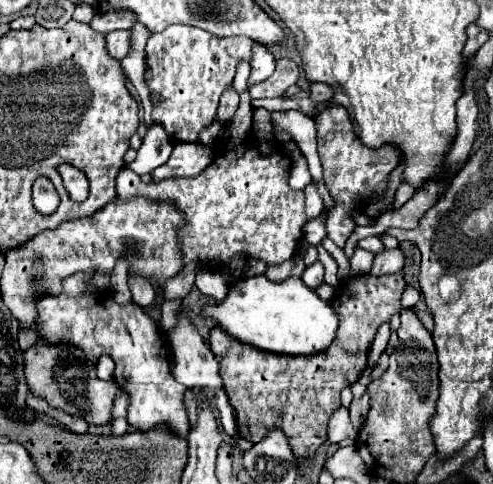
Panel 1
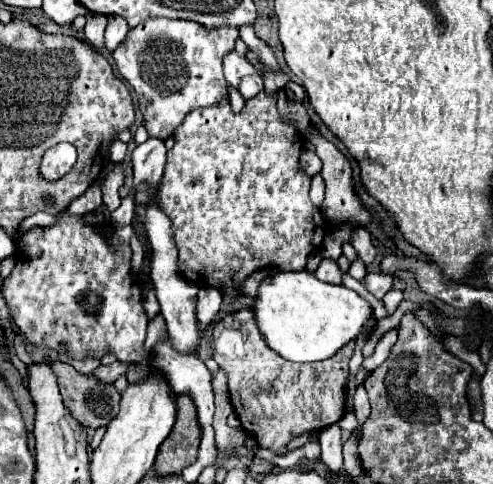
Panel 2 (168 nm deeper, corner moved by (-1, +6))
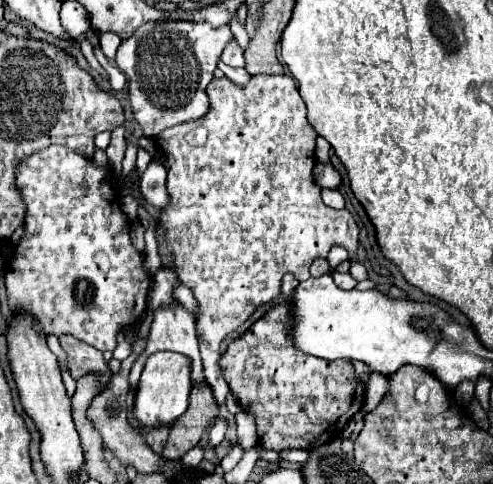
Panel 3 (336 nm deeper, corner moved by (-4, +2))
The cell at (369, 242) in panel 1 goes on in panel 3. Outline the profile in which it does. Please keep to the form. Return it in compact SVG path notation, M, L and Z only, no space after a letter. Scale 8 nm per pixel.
M333 246L329 256L327 256L327 260L329 260L331 268L337 268L343 260L347 260L347 250L343 246Z

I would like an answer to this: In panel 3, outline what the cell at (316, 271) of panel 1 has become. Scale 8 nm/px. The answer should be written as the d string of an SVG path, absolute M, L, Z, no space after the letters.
M331 272L333 274L333 280L335 280L335 284L341 288L341 290L353 290L355 288L355 280L351 278L351 274L339 274L339 272Z

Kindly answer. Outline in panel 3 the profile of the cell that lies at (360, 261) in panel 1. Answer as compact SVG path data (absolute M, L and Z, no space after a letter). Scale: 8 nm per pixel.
M259 74L251 76L245 86L237 86L229 78L213 78L207 86L207 96L211 106L203 118L171 126L155 136L157 148L167 158L169 192L169 204L159 218L157 244L161 266L173 268L197 300L195 326L205 380L213 388L219 406L223 406L229 386L219 368L221 342L261 304L281 294L283 274L291 272L299 282L307 280L313 258L325 258L335 244L353 256L357 250L357 224L347 210L331 210L321 200L321 188L313 180L315 138L319 134L305 118L307 110L291 76Z

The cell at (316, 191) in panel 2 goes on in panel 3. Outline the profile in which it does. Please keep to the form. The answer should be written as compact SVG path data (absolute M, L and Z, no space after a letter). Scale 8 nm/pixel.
M323 190L323 202L329 206L329 208L337 208L337 210L341 210L343 206L345 206L345 200L343 200L343 196L337 192L337 190Z

